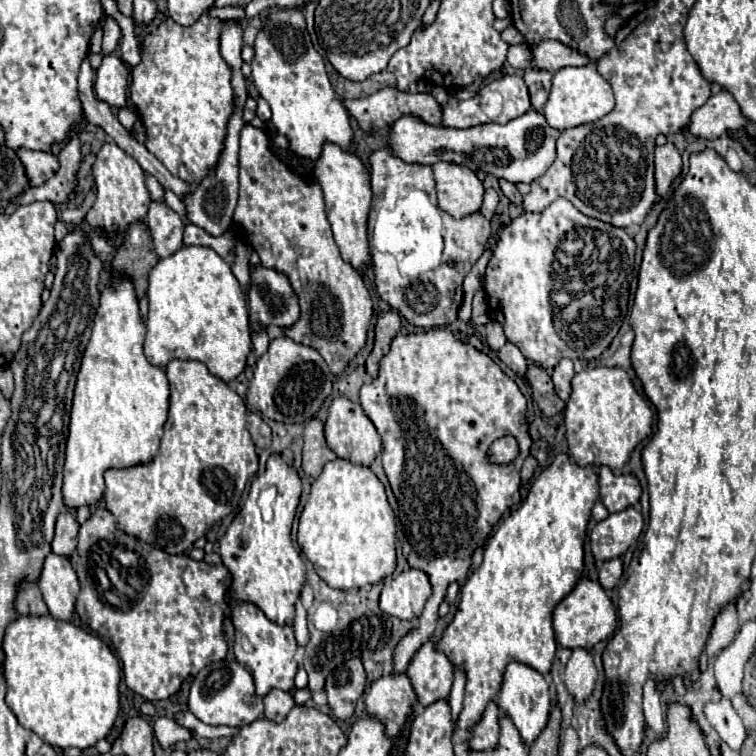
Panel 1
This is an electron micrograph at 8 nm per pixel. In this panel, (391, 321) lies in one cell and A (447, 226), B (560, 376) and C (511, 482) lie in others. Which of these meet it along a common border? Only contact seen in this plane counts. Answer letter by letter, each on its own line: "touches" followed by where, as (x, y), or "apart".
A: touches (397, 311)
B: apart
C: touches (384, 355)

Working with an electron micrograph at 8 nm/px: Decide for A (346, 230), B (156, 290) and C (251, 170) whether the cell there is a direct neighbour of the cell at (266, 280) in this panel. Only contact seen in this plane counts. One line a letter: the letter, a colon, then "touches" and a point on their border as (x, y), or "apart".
A: apart
B: touches (249, 312)
C: touches (291, 290)

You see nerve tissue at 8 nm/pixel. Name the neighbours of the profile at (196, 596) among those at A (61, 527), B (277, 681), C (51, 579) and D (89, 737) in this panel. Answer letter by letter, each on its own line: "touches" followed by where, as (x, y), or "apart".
A: touches (77, 540)
B: touches (225, 603)
C: touches (78, 581)
D: touches (110, 645)

